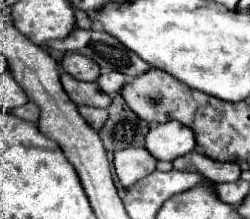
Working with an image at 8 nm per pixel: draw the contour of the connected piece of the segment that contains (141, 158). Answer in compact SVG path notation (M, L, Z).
M138 147L138 149L120 149L118 153L114 153L114 171L118 181L122 183L122 187L130 187L136 181L144 179L146 175L150 175L156 169L156 161L154 157L150 157L150 153L146 153L146 149Z

